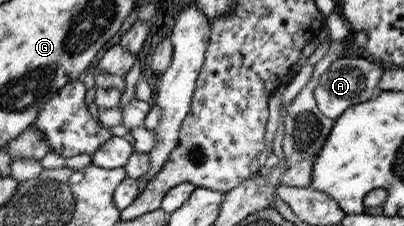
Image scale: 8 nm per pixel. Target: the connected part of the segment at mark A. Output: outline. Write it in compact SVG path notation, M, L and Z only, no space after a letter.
M343 57L329 65L329 68L320 76L320 83L312 90L317 108L321 114L336 121L347 108L365 102L377 95L378 84L384 67L370 57Z

